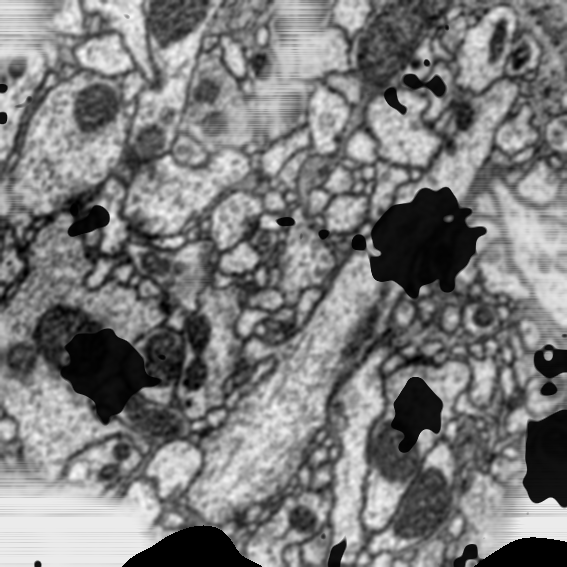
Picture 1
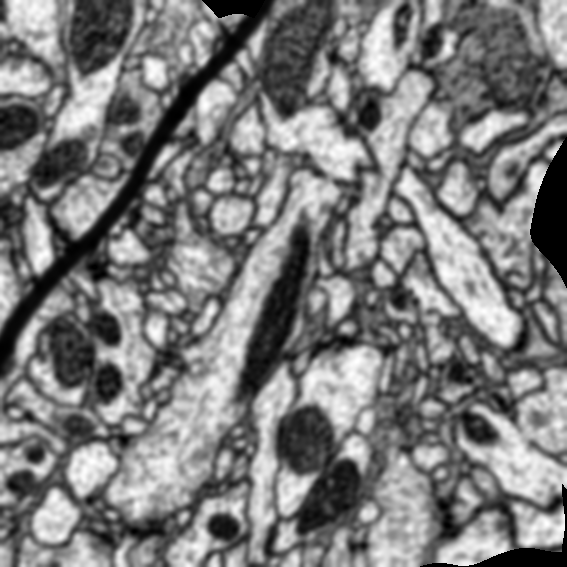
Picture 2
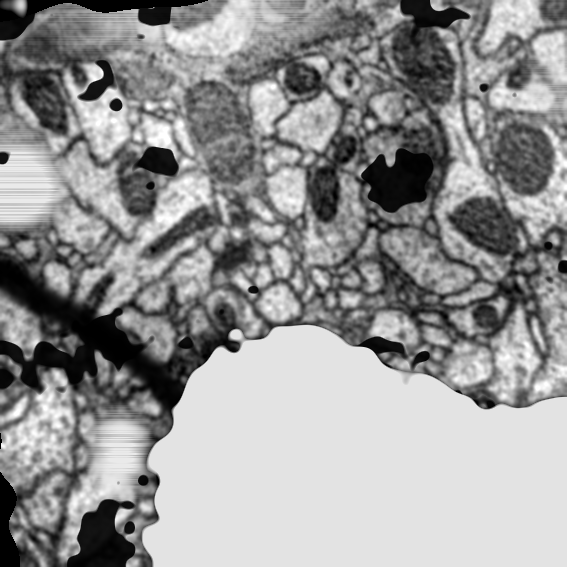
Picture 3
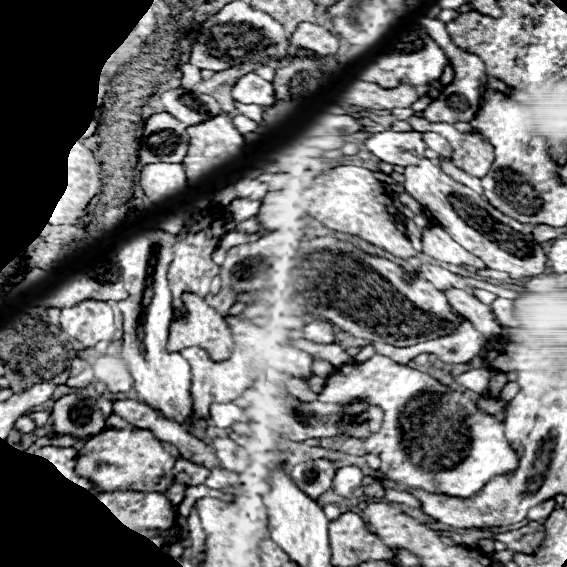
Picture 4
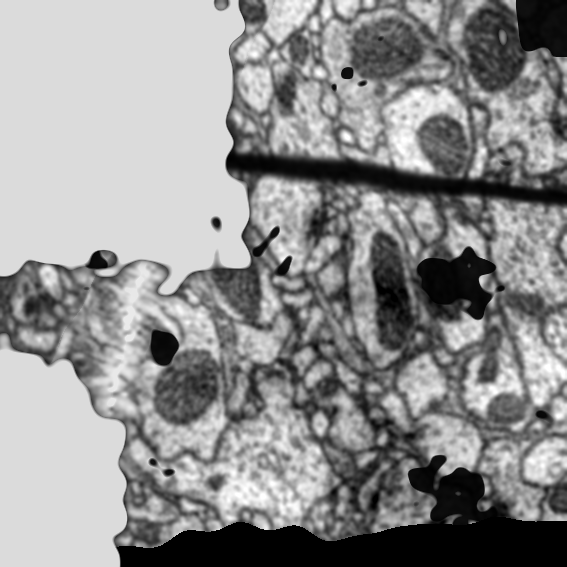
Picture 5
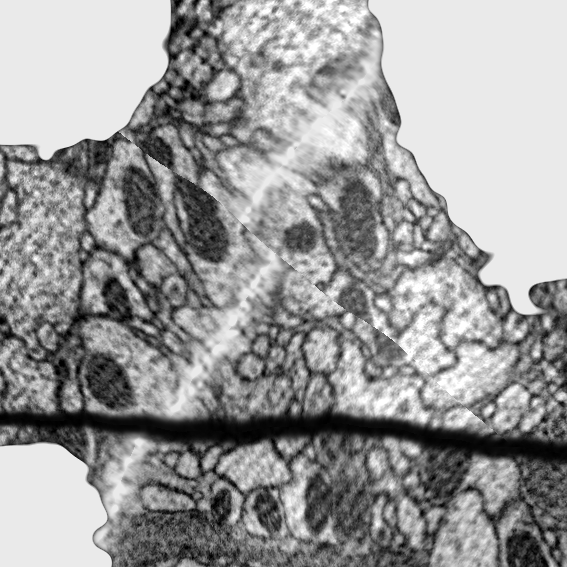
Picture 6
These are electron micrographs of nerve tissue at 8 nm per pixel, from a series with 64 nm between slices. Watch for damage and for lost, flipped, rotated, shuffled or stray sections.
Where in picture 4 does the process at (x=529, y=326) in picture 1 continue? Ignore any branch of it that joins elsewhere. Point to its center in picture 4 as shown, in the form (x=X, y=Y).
(x=232, y=455)

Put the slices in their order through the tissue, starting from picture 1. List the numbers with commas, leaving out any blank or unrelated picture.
1, 2, 3, 4, 5, 6

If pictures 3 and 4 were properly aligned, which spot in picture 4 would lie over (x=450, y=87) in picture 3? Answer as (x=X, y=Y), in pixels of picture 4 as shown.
(x=280, y=40)

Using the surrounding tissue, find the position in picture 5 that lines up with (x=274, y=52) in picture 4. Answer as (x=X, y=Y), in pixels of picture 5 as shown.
(x=388, y=0)

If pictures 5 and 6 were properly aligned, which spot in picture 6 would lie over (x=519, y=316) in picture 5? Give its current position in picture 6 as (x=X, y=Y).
(x=78, y=158)

